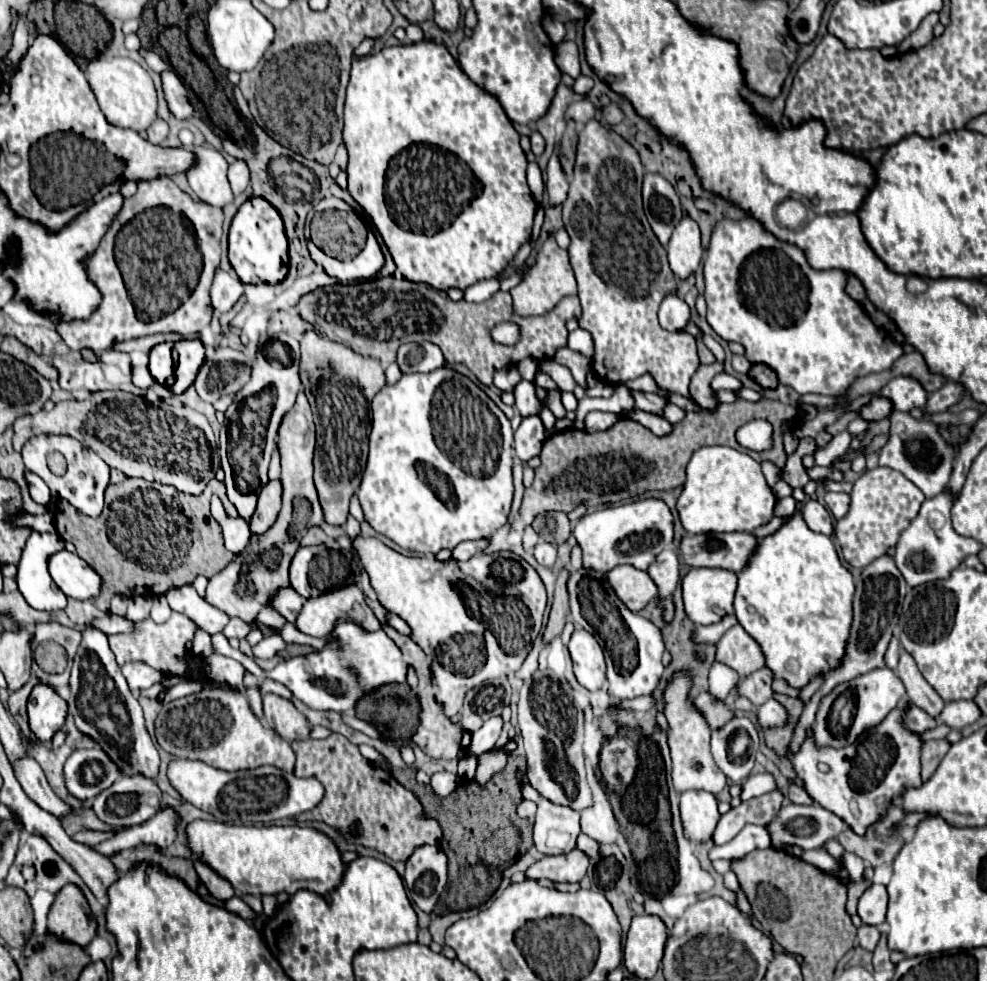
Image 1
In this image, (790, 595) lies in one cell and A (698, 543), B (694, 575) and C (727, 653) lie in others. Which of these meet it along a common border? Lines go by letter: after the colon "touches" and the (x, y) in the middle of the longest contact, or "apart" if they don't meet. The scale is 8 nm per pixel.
A: touches (750, 557)
B: touches (734, 594)
C: touches (754, 640)

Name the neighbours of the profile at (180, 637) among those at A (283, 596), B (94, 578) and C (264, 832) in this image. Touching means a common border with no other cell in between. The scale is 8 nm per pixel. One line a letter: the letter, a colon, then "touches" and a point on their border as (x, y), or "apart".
A: apart
B: apart
C: apart

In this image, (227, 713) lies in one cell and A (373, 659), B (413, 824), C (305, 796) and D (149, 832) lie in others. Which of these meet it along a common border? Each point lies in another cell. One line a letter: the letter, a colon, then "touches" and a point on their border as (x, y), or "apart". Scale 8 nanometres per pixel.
A: apart
B: touches (294, 756)
C: touches (235, 770)
D: apart

